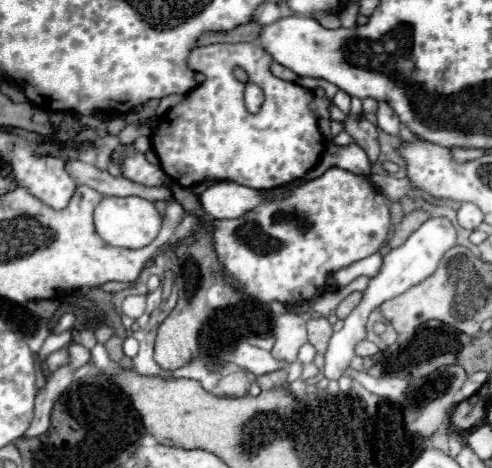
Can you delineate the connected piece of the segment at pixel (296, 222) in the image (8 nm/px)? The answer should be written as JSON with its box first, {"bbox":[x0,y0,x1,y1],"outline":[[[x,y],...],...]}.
{"bbox":[212,168,390,306],"outline":[[[328,168],[322,176],[298,186],[288,198],[264,202],[242,218],[212,220],[212,226],[214,248],[220,264],[228,272],[224,278],[232,286],[244,286],[246,294],[256,296],[264,304],[276,300],[296,306],[322,294],[332,272],[376,254],[390,230],[390,212],[382,192],[366,176],[356,176],[342,168]]]}

